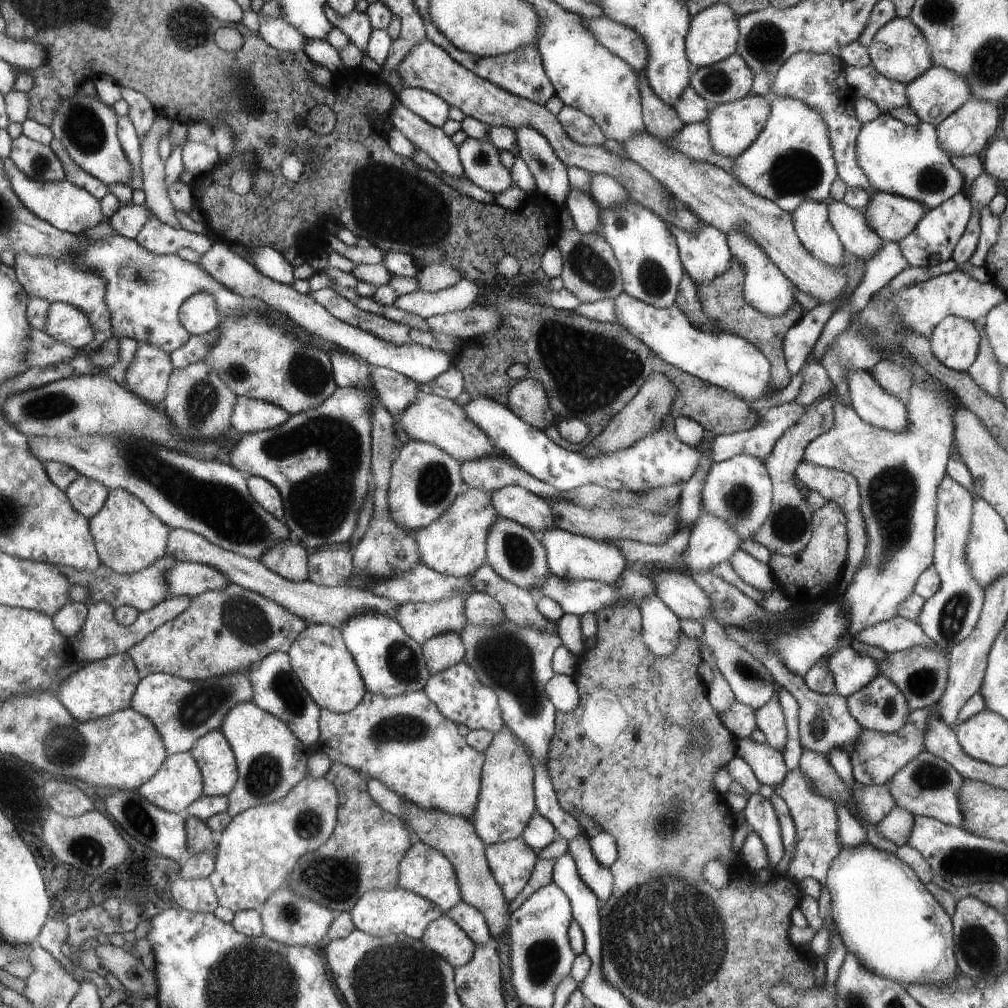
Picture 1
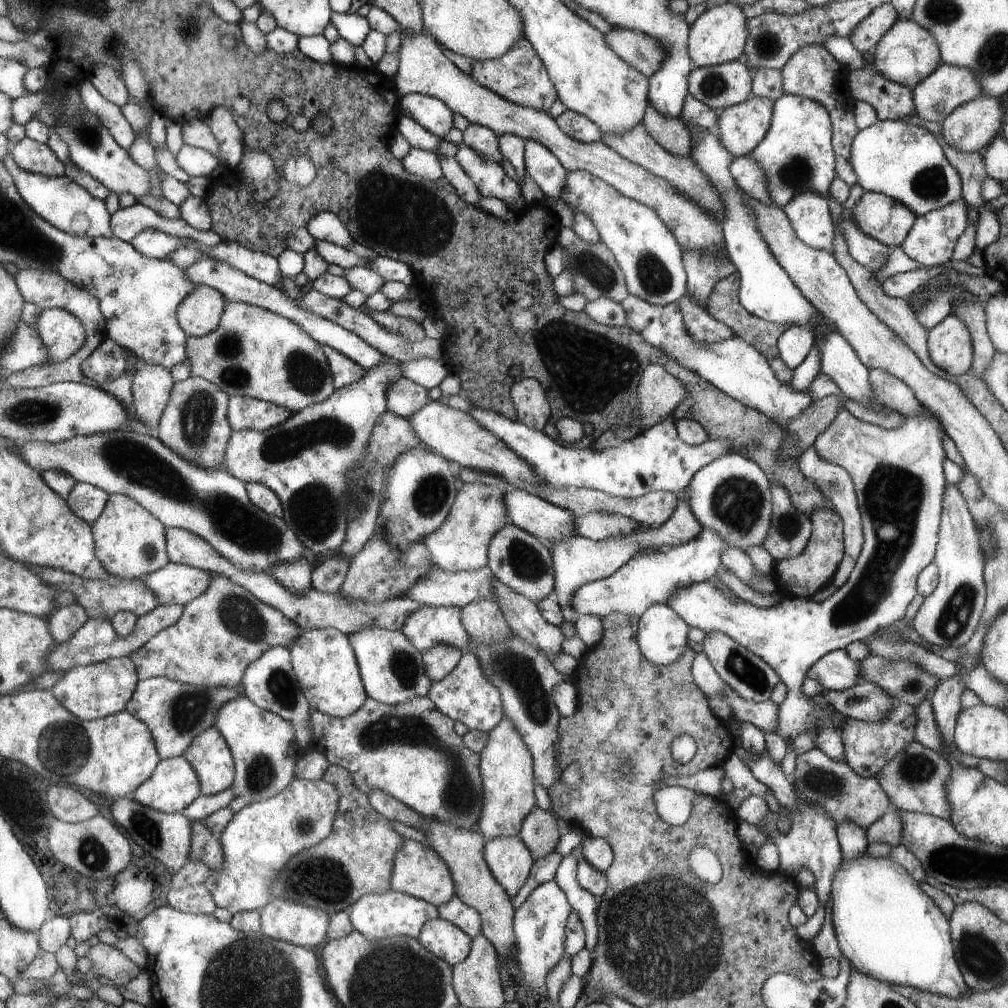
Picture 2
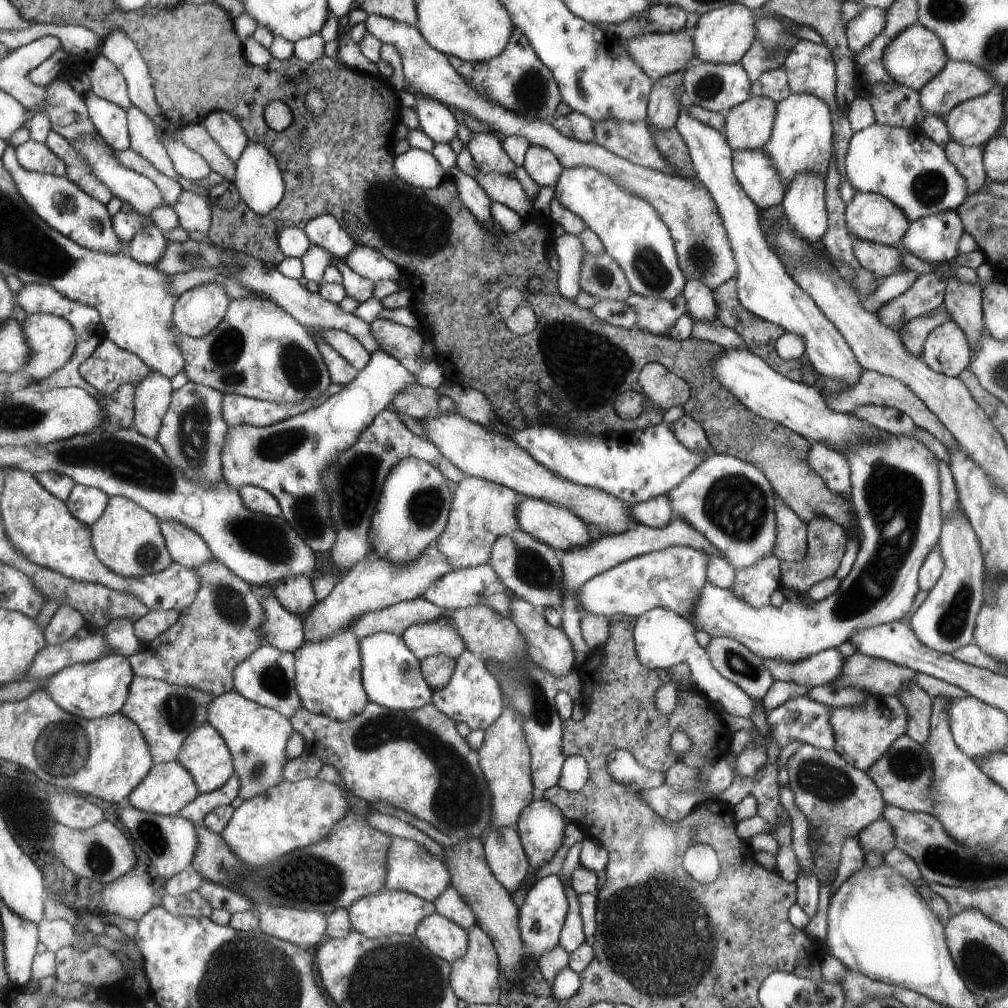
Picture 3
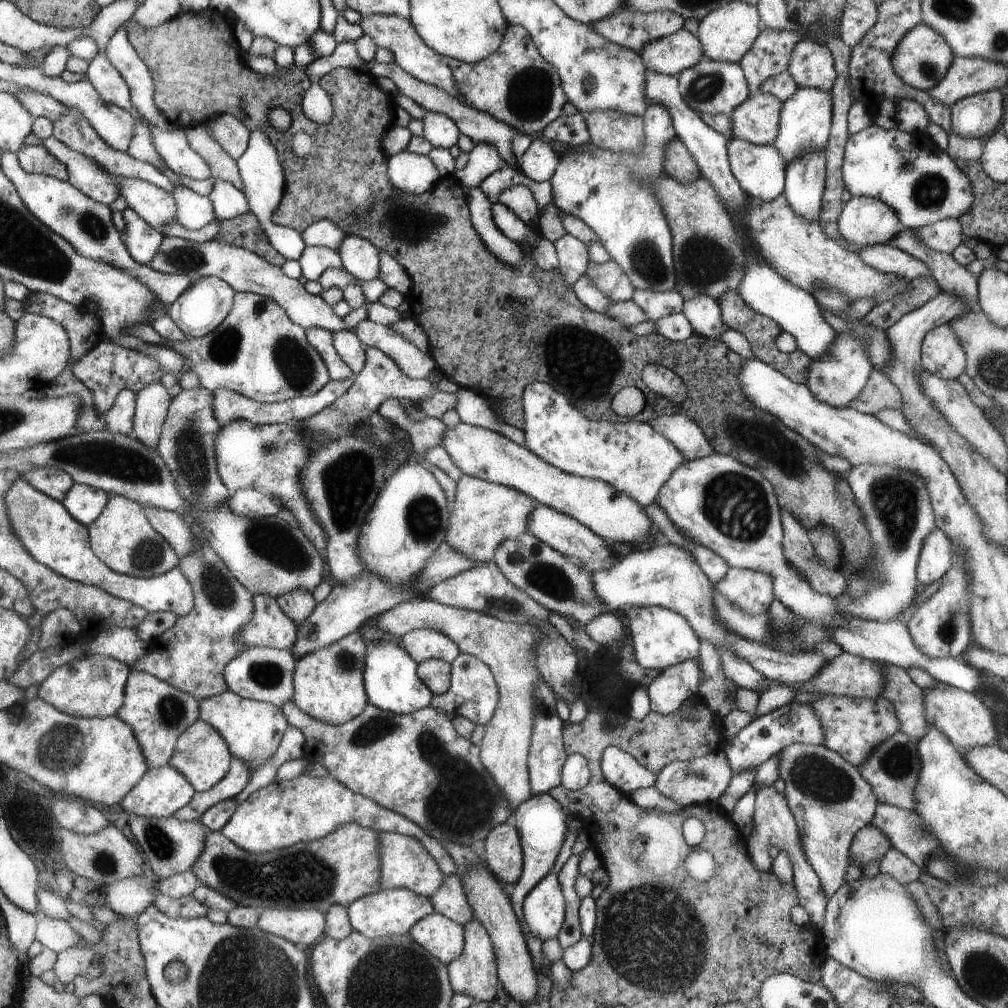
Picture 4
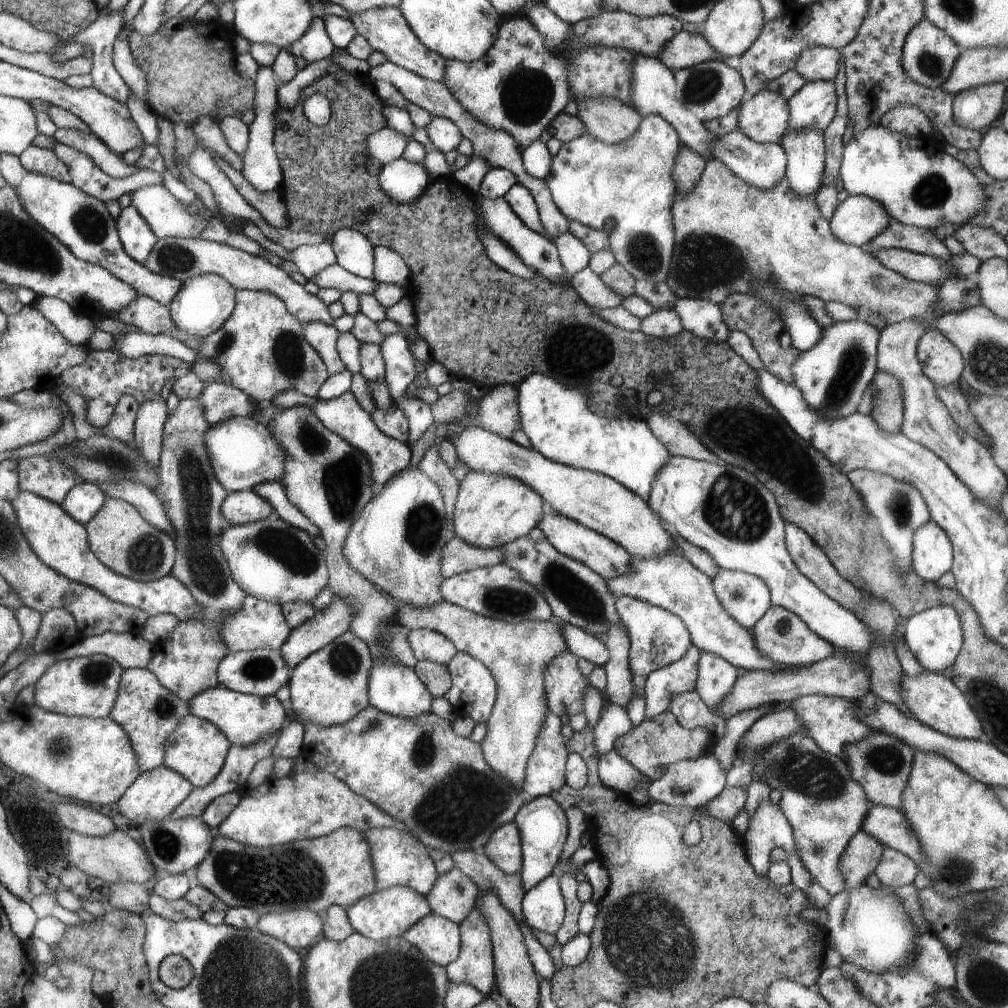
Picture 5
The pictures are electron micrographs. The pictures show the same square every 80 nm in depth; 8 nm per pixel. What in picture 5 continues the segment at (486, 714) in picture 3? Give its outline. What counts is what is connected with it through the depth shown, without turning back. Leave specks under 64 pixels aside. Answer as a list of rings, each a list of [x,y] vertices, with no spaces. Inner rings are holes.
[[[456,651],[447,662],[449,676],[451,677],[452,686],[443,696],[453,707],[453,712],[458,716],[469,716],[475,723],[485,723],[488,716],[495,706],[496,700],[496,679],[488,668],[481,664],[481,661],[475,660],[468,653]]]

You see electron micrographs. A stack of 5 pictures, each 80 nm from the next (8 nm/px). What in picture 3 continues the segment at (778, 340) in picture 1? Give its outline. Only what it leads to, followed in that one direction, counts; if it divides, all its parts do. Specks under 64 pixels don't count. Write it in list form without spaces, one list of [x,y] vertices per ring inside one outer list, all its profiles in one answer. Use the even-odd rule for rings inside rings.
[[[729,279],[719,287],[712,290],[712,296],[716,303],[716,318],[725,327],[734,330],[736,334],[740,334],[745,348],[750,352],[761,357],[762,361],[766,361],[774,370],[785,375],[789,380],[802,382],[802,369],[804,368],[804,358],[785,360],[776,352],[776,340],[784,334],[784,328],[763,320],[761,317],[750,313],[739,301],[736,292],[736,279]]]

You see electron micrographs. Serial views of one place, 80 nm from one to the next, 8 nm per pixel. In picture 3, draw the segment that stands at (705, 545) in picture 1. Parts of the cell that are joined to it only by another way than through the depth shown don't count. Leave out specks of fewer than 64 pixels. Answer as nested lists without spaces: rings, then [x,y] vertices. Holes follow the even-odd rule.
[[[681,545],[635,555],[589,577],[579,588],[579,606],[583,612],[606,617],[636,617],[650,608],[665,607],[687,619],[707,582],[708,556],[709,552]]]

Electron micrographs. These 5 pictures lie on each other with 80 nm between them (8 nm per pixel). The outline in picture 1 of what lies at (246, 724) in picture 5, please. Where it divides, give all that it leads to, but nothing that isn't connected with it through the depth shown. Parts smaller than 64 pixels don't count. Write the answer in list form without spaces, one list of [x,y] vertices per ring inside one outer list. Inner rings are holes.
[[[253,700],[237,703],[229,709],[221,723],[236,757],[237,778],[228,796],[226,813],[232,817],[246,808],[276,801],[305,778],[305,765],[316,746],[306,747],[279,717],[265,712]]]

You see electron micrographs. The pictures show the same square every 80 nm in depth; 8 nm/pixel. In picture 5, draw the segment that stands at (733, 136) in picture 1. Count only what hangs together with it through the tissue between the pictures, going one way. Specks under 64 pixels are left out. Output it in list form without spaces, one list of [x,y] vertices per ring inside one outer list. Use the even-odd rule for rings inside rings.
[[[763,88],[738,106],[737,126],[758,143],[777,143],[789,128],[788,101],[779,91]]]

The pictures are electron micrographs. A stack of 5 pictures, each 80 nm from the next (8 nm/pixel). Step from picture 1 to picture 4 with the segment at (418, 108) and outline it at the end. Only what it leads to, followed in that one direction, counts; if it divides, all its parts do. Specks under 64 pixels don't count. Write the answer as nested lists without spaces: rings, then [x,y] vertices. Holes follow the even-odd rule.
[[[426,111],[422,122],[422,137],[430,142],[435,151],[456,146],[460,137],[455,123],[444,114]]]

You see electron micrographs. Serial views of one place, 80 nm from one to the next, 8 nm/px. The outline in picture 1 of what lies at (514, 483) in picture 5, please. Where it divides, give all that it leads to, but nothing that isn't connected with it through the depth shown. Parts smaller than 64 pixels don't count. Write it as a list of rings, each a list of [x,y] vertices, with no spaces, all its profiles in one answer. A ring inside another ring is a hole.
[[[469,487],[457,495],[447,511],[427,527],[412,532],[418,544],[420,562],[441,574],[470,575],[485,564],[486,537],[499,514],[490,501],[490,494],[480,488]]]

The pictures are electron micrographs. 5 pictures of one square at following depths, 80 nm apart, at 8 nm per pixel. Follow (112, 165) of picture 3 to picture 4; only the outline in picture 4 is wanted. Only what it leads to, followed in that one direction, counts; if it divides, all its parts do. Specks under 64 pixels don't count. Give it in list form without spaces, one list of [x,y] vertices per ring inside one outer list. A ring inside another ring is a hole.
[[[111,176],[118,180],[122,196],[127,199],[128,206],[160,233],[165,232],[165,226],[171,222],[180,224],[178,206],[172,192],[149,181]]]

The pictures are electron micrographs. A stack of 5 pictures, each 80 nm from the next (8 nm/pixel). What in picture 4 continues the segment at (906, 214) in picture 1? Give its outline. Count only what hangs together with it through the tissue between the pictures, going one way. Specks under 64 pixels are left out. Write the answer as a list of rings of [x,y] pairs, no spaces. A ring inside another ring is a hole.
[[[852,195],[836,220],[837,230],[851,247],[889,242],[900,230],[895,212],[877,197]]]

